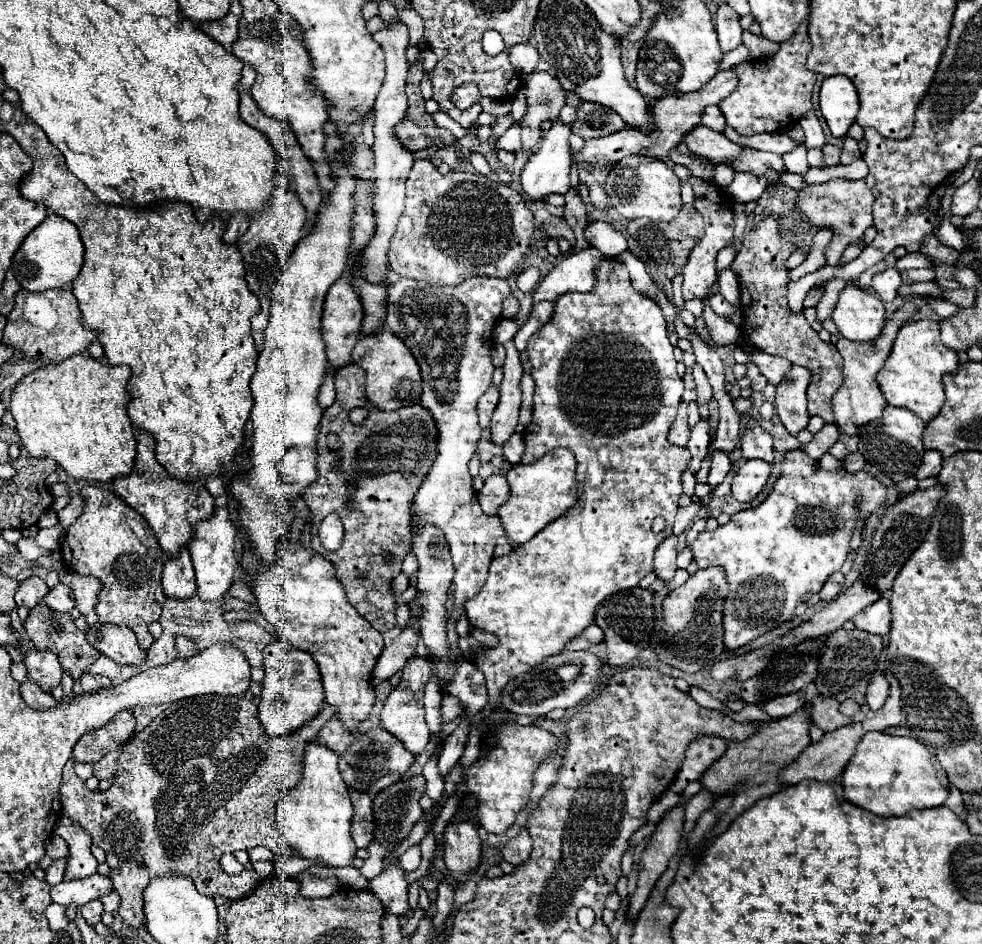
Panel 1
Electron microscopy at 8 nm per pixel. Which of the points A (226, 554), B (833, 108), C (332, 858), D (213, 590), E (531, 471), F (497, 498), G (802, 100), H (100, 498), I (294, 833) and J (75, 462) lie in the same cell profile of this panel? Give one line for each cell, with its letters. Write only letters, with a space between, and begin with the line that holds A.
A D
B
C I
E
F
G
H
J

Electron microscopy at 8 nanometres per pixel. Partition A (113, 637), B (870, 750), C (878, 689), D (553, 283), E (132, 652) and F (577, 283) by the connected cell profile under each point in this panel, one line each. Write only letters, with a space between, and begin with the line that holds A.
A E
B
C
D F

